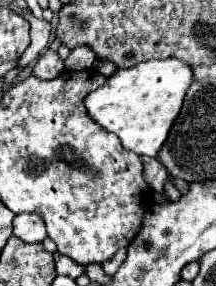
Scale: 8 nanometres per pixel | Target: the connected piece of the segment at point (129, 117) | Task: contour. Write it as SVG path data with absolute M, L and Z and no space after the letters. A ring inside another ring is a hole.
M176 57L144 61L130 69L118 69L108 77L106 85L86 97L86 107L98 125L120 137L124 149L158 159L158 151L182 109L192 79L192 67Z

